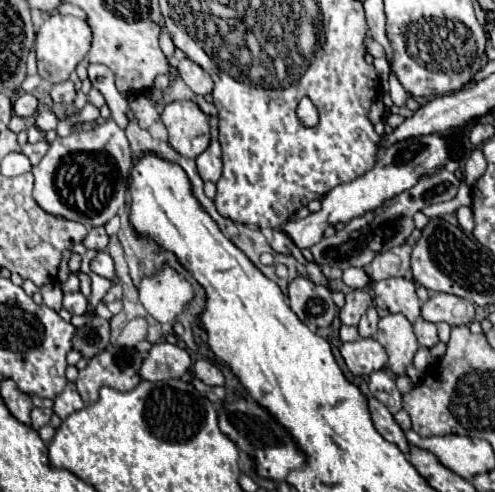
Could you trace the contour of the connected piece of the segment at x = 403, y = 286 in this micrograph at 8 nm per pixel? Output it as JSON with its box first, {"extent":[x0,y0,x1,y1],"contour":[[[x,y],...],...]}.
{"extent":[373,278,421,322],"contour":[[[385,278],[373,284],[375,306],[387,312],[399,312],[411,322],[421,318],[421,300],[417,298],[415,284],[405,278]]]}

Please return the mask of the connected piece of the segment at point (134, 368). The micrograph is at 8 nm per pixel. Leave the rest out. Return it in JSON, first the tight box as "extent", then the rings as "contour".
{"extent":[77,348,143,404],"contour":[[[109,348],[93,356],[85,370],[79,372],[77,390],[85,404],[95,404],[99,398],[99,388],[109,386],[119,392],[133,390],[139,382],[139,368],[143,356],[135,348]]]}

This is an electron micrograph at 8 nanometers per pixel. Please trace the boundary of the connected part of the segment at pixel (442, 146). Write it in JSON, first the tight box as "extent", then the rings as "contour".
{"extent":[281,134,447,248],"contour":[[[429,134],[429,136],[419,136],[419,138],[407,138],[407,140],[399,140],[395,144],[391,144],[377,160],[377,164],[373,166],[373,170],[369,170],[367,174],[359,176],[353,182],[347,184],[339,184],[335,186],[325,198],[323,198],[323,208],[317,214],[309,214],[307,218],[299,218],[295,222],[287,222],[281,226],[281,230],[291,238],[291,242],[297,248],[311,248],[313,244],[317,244],[325,232],[327,226],[333,226],[337,222],[349,222],[365,212],[371,212],[375,208],[379,208],[385,200],[391,200],[393,196],[401,194],[403,190],[411,188],[419,176],[423,176],[425,172],[437,172],[439,166],[443,166],[447,160],[447,142],[437,136],[437,134]]]}

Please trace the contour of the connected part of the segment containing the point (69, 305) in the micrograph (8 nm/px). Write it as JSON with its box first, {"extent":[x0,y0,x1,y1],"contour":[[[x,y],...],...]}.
{"extent":[63,292,87,316],"contour":[[[81,292],[65,294],[63,296],[63,308],[67,308],[73,316],[81,316],[87,310],[87,298]]]}

